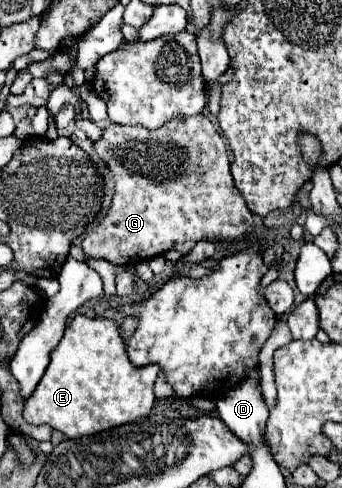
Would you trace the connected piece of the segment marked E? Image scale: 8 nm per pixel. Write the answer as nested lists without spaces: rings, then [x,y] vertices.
[[[76,315],[60,339],[58,347],[54,349],[54,357],[40,379],[34,393],[26,399],[22,415],[32,425],[50,425],[52,429],[62,431],[68,439],[76,439],[82,435],[94,435],[122,423],[136,421],[146,417],[154,405],[154,383],[160,373],[158,365],[148,367],[132,367],[126,355],[126,347],[120,337],[120,329],[110,319],[88,319],[86,315]]]

